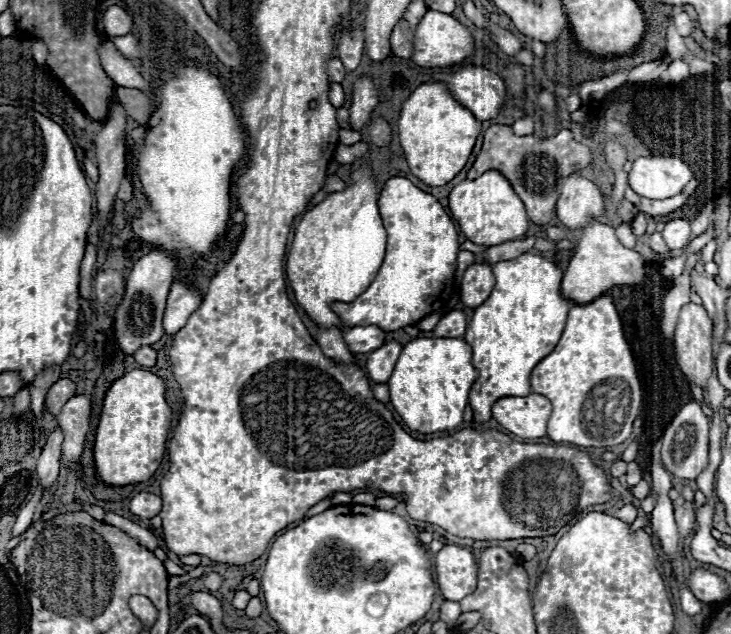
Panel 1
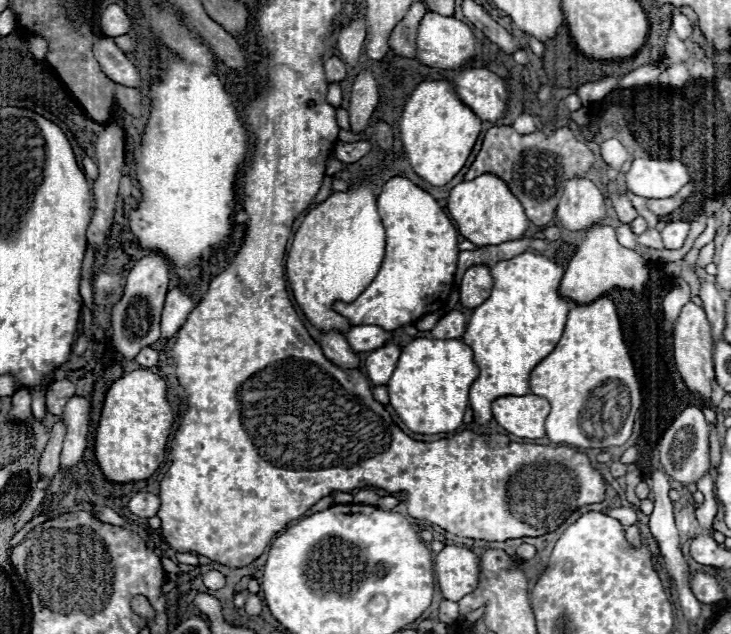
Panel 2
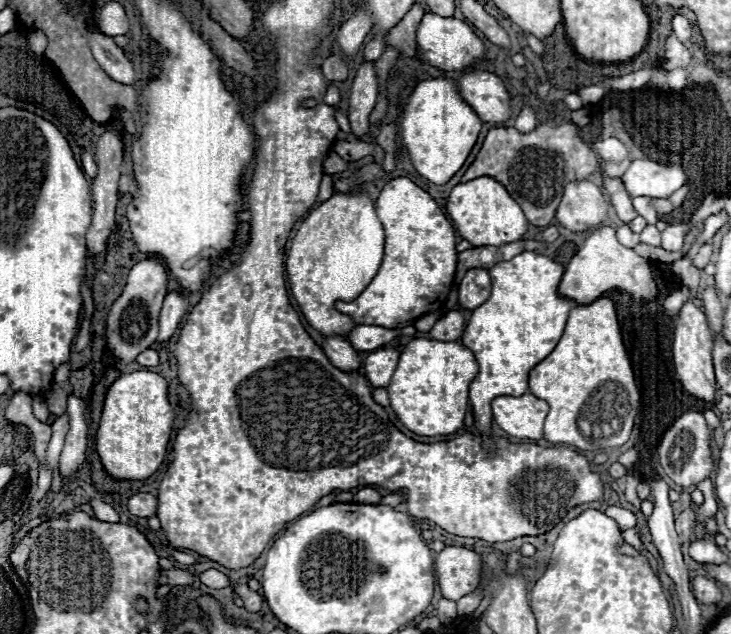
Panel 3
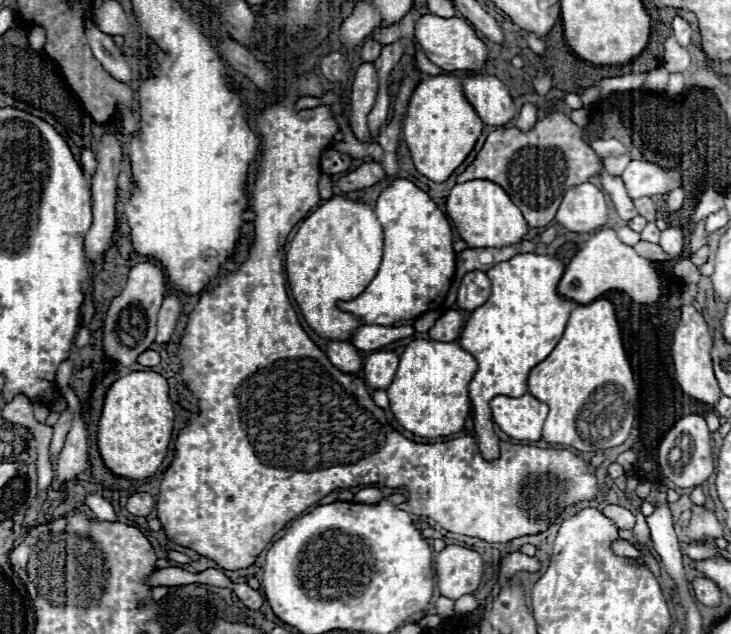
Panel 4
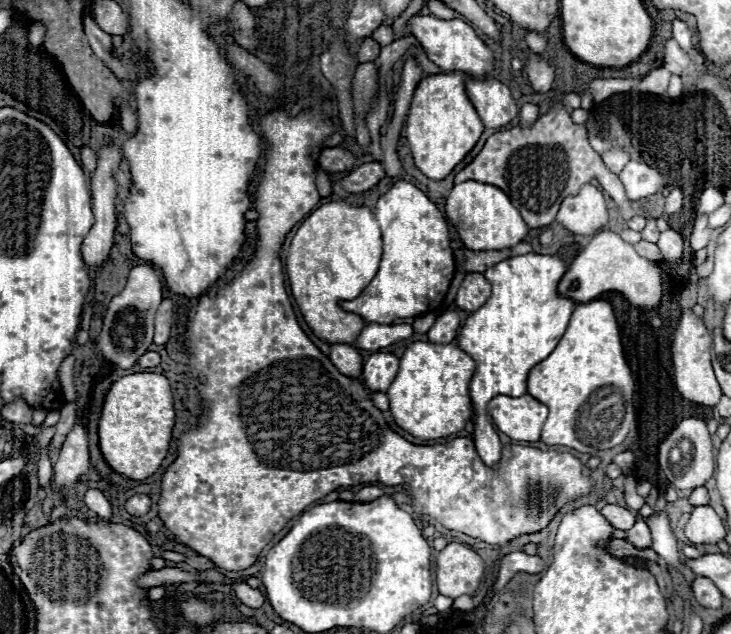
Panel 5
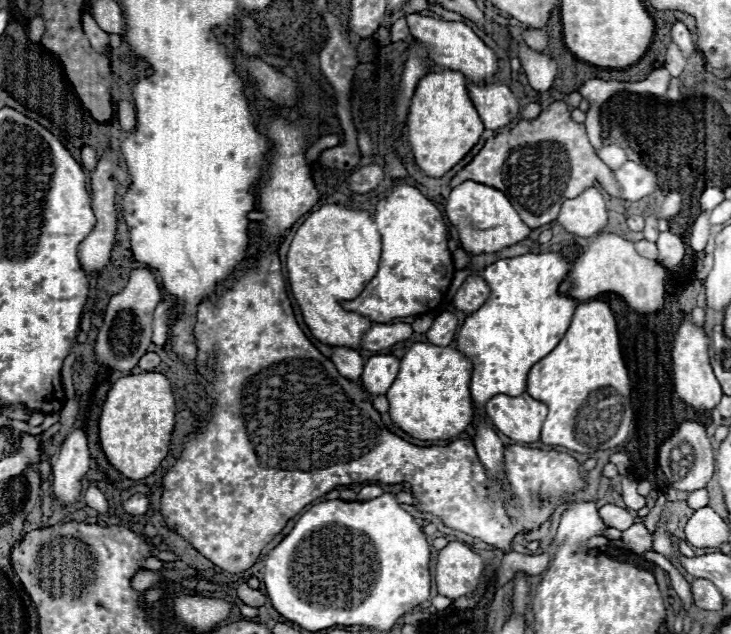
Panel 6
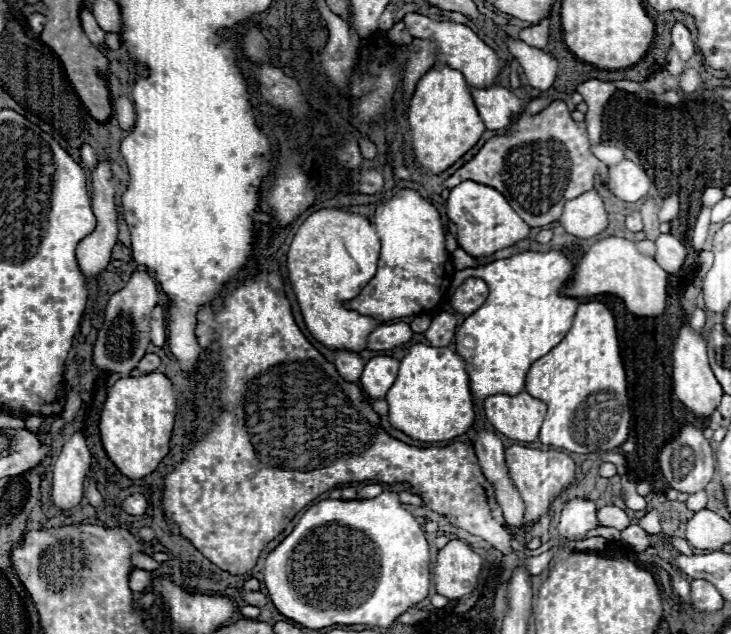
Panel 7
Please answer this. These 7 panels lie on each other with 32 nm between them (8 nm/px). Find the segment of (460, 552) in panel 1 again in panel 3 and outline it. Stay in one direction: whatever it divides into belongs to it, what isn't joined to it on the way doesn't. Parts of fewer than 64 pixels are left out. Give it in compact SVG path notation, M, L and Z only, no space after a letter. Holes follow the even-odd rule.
M446 546L436 556L436 576L442 596L448 600L460 600L474 592L480 584L482 560L476 552L460 546Z

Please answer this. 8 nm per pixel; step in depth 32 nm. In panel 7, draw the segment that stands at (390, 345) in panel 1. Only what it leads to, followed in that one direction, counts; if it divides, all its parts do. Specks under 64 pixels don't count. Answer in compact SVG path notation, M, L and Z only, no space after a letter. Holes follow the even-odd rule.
M374 356L366 362L360 376L360 386L370 398L384 398L392 382L396 380L400 362L390 356Z

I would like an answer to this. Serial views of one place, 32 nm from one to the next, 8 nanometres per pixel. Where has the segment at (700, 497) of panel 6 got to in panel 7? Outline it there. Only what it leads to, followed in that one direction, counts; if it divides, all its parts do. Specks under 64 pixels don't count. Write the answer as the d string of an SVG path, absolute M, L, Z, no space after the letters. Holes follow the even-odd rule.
M700 490L700 492L692 494L692 496L686 500L686 506L688 506L690 510L698 512L698 510L702 510L702 508L706 506L706 502L708 502L708 496L706 496L706 492L704 492L704 490Z

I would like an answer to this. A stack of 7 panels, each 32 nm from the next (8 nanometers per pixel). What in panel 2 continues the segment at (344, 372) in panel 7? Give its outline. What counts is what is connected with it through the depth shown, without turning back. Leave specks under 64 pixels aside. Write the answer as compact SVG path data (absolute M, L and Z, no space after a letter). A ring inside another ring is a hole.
M336 330L330 332L322 332L320 336L320 346L326 354L326 358L330 358L336 366L344 366L344 368L354 368L358 366L358 358L356 354L350 350L348 342L344 340L344 336Z

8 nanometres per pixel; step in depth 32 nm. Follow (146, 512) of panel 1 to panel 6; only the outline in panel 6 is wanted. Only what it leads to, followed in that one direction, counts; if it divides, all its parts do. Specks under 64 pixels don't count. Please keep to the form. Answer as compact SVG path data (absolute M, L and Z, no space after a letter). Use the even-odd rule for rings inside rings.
M134 494L132 498L128 498L128 500L124 502L124 510L126 510L128 514L132 514L132 516L142 516L142 514L146 514L146 512L148 512L148 506L150 506L150 500L148 500L148 496L144 496L144 494Z

